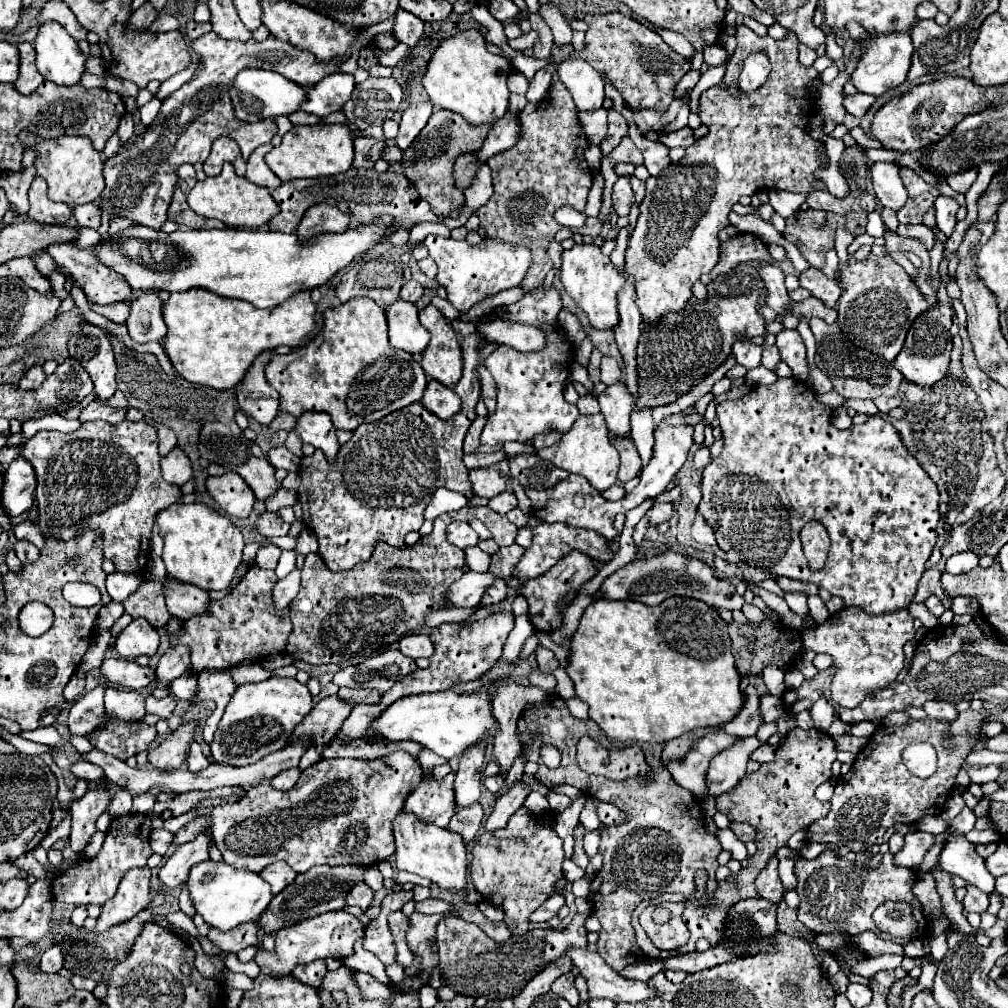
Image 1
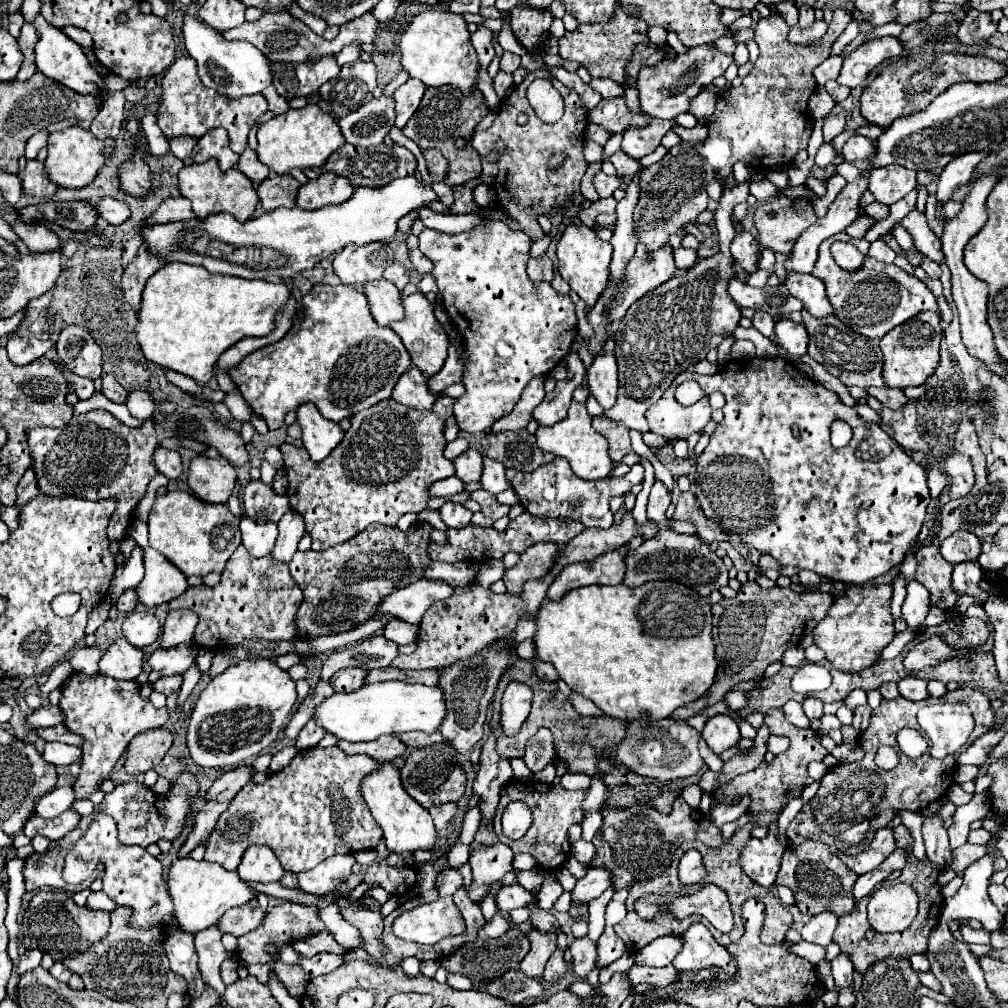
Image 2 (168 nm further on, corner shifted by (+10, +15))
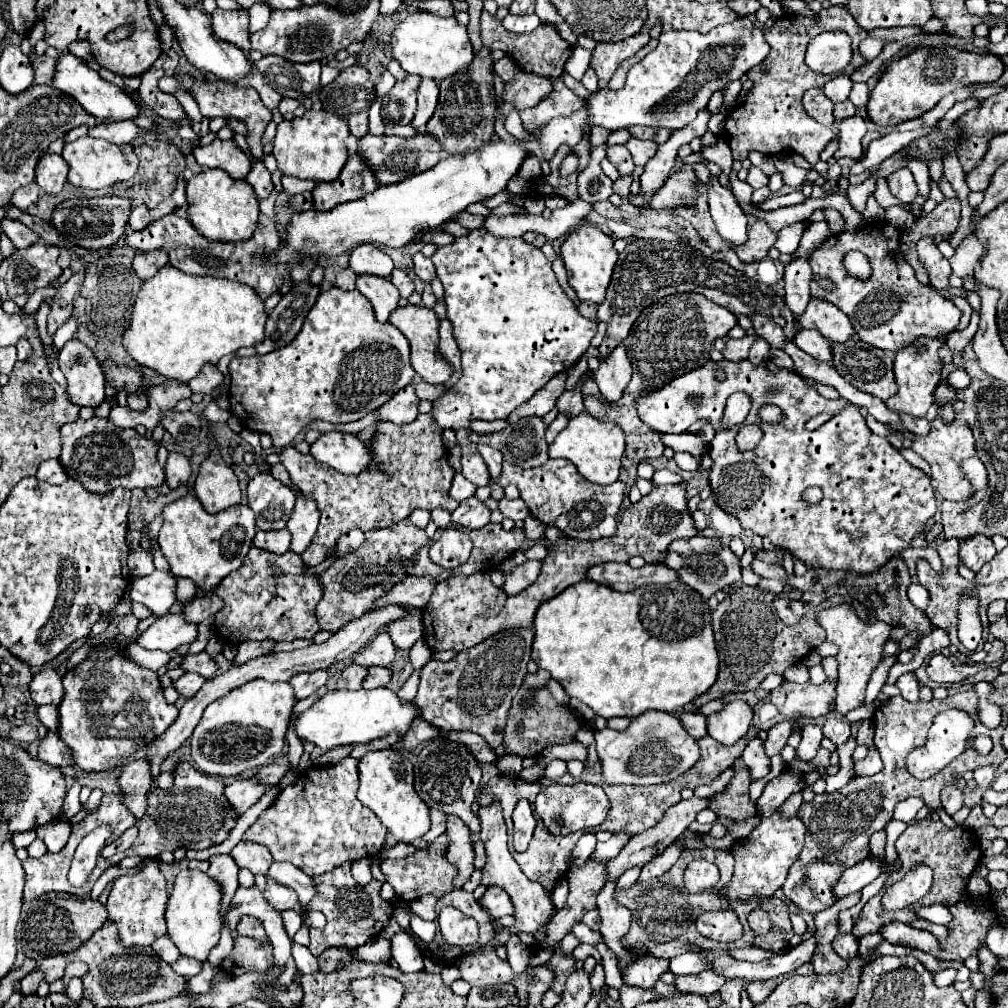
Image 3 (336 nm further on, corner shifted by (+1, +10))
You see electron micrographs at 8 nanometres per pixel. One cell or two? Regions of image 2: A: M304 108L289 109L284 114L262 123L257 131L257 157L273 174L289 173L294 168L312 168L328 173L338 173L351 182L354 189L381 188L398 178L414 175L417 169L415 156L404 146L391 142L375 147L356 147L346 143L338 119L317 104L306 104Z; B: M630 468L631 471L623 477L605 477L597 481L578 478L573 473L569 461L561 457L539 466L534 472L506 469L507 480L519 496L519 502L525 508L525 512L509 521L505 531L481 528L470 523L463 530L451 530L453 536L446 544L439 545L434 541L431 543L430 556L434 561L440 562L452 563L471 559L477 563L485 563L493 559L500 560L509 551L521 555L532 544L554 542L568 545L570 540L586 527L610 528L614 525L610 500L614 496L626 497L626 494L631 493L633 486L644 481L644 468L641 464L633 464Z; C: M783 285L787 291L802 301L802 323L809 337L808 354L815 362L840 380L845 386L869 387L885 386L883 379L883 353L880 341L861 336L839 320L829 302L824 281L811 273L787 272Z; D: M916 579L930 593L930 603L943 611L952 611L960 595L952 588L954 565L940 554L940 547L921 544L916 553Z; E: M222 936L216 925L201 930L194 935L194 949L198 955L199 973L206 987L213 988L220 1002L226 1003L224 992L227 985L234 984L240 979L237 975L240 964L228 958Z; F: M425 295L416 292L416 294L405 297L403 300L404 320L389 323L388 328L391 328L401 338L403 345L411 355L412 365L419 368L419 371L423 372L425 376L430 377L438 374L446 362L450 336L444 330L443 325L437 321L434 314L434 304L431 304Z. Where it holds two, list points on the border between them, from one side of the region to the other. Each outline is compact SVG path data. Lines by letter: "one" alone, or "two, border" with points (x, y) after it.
A: two, border (346, 143), (325, 161), (321, 169)
B: two, border (525, 511), (551, 517), (574, 519), (586, 526)
C: two, border (804, 308), (817, 317), (833, 313)
D: one
E: two, border (228, 958), (219, 966), (219, 975), (226, 985)
F: one

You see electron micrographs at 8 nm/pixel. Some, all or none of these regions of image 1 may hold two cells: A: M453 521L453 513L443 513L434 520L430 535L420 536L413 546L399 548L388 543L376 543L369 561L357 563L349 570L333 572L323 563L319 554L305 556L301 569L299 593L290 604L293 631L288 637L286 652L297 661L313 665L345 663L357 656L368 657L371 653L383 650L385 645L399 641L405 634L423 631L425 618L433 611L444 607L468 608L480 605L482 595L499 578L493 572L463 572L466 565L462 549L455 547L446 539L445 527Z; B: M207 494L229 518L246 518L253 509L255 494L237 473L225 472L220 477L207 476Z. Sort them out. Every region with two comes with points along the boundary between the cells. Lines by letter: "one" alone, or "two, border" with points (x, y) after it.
A: two, border (464, 574), (455, 580), (444, 593), (445, 606)
B: one

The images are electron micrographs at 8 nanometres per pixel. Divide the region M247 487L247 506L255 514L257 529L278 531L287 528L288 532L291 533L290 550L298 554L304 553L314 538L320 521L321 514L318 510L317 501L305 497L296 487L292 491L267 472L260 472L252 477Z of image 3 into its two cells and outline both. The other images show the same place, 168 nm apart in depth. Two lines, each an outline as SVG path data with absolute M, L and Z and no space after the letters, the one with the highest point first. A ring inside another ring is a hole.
M267 472L252 477L247 487L247 506L255 514L257 529L285 529L294 510L296 494Z
M296 487L293 492L296 494L296 501L292 515L286 522L286 528L291 533L290 550L302 554L314 538L321 514L317 501L305 497Z

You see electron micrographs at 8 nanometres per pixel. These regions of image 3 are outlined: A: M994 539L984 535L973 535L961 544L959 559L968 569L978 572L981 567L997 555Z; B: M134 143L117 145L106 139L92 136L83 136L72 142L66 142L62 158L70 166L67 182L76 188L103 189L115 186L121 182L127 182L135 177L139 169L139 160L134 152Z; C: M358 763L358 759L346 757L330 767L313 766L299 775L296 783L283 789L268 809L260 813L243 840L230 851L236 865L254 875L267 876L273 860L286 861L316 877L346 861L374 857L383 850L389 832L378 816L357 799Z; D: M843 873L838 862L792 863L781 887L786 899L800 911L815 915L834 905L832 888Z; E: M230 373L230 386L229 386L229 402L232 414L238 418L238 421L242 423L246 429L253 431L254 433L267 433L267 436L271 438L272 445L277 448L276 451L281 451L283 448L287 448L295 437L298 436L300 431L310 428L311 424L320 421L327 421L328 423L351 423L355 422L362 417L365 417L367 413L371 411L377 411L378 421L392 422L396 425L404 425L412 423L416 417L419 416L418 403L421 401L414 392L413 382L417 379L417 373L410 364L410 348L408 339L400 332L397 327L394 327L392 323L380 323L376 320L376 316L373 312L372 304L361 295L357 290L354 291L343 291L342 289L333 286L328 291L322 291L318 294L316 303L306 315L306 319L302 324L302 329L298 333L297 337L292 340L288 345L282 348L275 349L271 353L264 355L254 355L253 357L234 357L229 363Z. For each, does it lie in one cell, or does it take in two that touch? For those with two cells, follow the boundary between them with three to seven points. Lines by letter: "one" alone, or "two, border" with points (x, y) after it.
A: one
B: one
C: two, border (243, 840), (251, 840), (263, 844), (273, 859)
D: one
E: two, border (412, 384), (410, 383), (401, 388), (376, 410)

